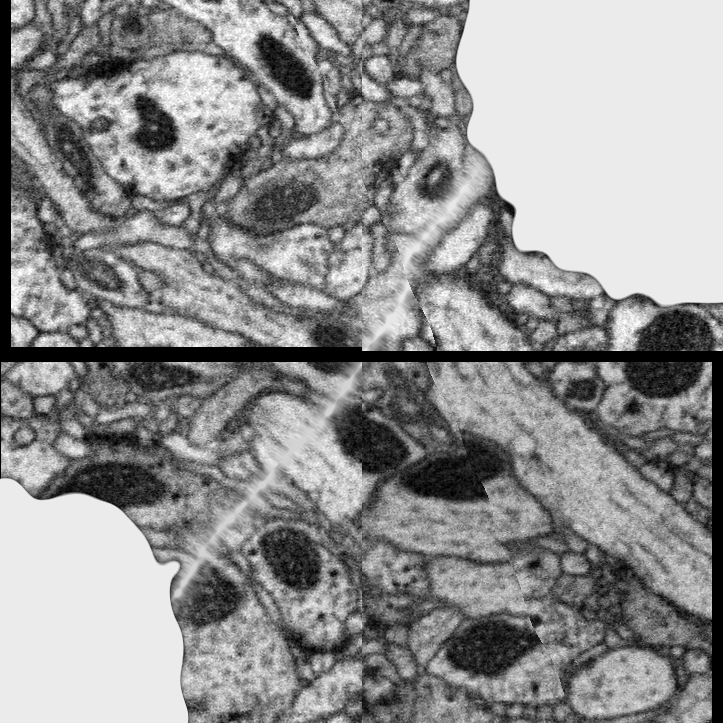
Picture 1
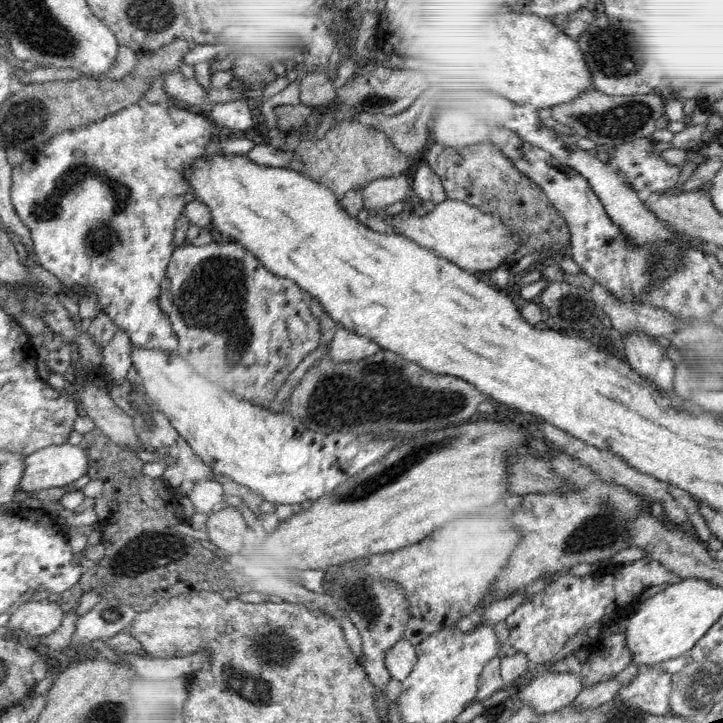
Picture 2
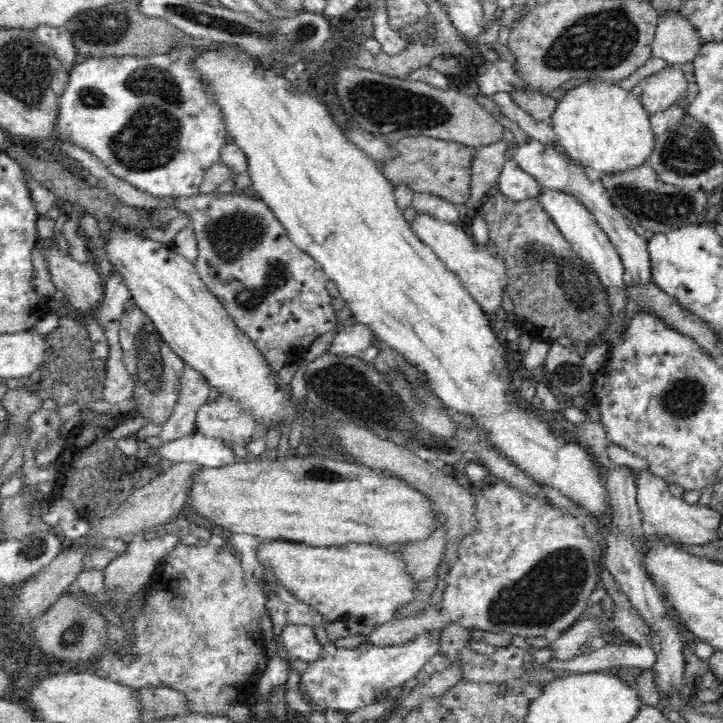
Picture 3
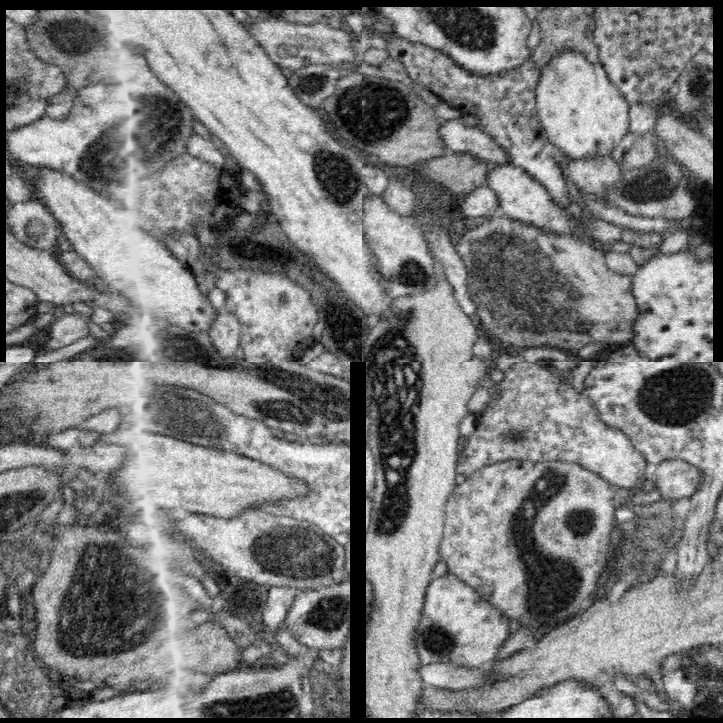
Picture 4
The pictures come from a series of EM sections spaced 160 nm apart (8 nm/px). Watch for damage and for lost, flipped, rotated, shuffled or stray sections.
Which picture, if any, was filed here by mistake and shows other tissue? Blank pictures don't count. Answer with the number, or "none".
none

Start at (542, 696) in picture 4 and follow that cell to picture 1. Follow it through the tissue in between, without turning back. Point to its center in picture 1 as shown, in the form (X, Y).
(628, 681)

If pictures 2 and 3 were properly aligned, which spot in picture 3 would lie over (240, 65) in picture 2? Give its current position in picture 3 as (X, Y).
(339, 27)

